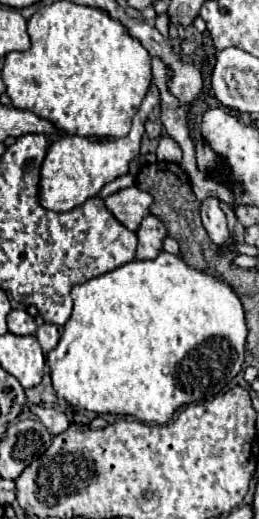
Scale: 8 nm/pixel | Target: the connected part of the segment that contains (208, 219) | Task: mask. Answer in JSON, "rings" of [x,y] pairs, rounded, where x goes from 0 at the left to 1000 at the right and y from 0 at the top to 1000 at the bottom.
{"rings":[[[811,378],[780,389],[780,432],[826,470],[865,470],[880,459],[880,435],[873,435],[873,412],[849,401],[849,385],[834,378]]]}

